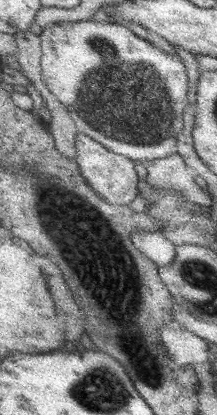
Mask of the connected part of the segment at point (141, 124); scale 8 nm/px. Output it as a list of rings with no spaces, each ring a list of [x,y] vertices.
[[[104,17],[91,20],[90,22],[62,22],[50,24],[41,34],[43,39],[43,76],[48,87],[56,94],[56,97],[69,109],[79,129],[103,143],[108,149],[120,155],[129,157],[142,163],[144,160],[162,159],[178,153],[178,135],[184,131],[184,117],[190,103],[190,75],[186,63],[176,55],[170,55],[164,49],[156,47],[154,43],[148,43],[135,31],[132,31],[124,23],[114,23]]]

